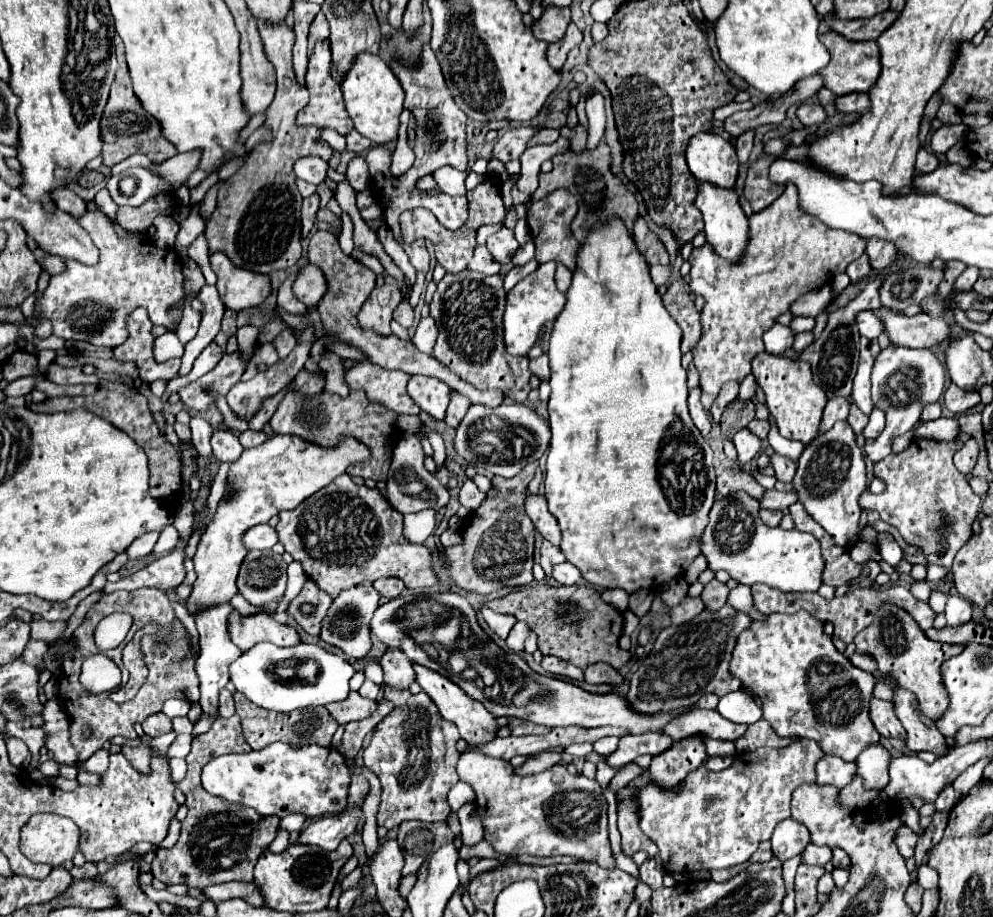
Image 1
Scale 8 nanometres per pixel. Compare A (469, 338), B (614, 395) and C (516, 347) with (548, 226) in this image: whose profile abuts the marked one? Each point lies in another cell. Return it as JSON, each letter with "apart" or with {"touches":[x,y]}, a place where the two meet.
{"A":"apart","B":{"touches":[576,258]},"C":{"touches":[548,261]}}

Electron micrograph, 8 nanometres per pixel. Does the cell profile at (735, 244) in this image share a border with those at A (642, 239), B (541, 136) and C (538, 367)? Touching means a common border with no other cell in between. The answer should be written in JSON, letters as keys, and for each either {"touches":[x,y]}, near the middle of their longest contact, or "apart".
{"A":"apart","B":"apart","C":"apart"}

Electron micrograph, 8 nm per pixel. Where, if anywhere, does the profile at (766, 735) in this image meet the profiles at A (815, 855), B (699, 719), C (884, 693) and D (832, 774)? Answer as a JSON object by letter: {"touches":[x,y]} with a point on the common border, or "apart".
{"A":"apart","B":{"touches":[742,735]},"C":"apart","D":"apart"}

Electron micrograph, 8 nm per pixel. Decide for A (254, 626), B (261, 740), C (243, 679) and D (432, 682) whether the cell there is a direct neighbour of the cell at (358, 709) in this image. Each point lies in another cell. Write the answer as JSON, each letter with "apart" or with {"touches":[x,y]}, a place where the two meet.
{"A":"apart","B":{"touches":[331,716]},"C":{"touches":[339,701]},"D":"apart"}

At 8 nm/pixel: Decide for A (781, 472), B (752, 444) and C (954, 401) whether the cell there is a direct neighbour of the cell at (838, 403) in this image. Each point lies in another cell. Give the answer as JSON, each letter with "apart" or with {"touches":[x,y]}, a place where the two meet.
{"A":"apart","B":"apart","C":"apart"}

